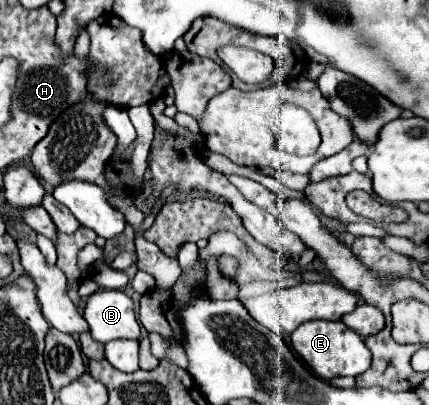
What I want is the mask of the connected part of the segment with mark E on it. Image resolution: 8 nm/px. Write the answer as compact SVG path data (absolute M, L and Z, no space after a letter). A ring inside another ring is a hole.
M310 320L300 324L291 336L292 349L305 362L308 368L322 380L332 380L336 376L358 376L370 368L372 356L354 330L346 328L342 322Z

